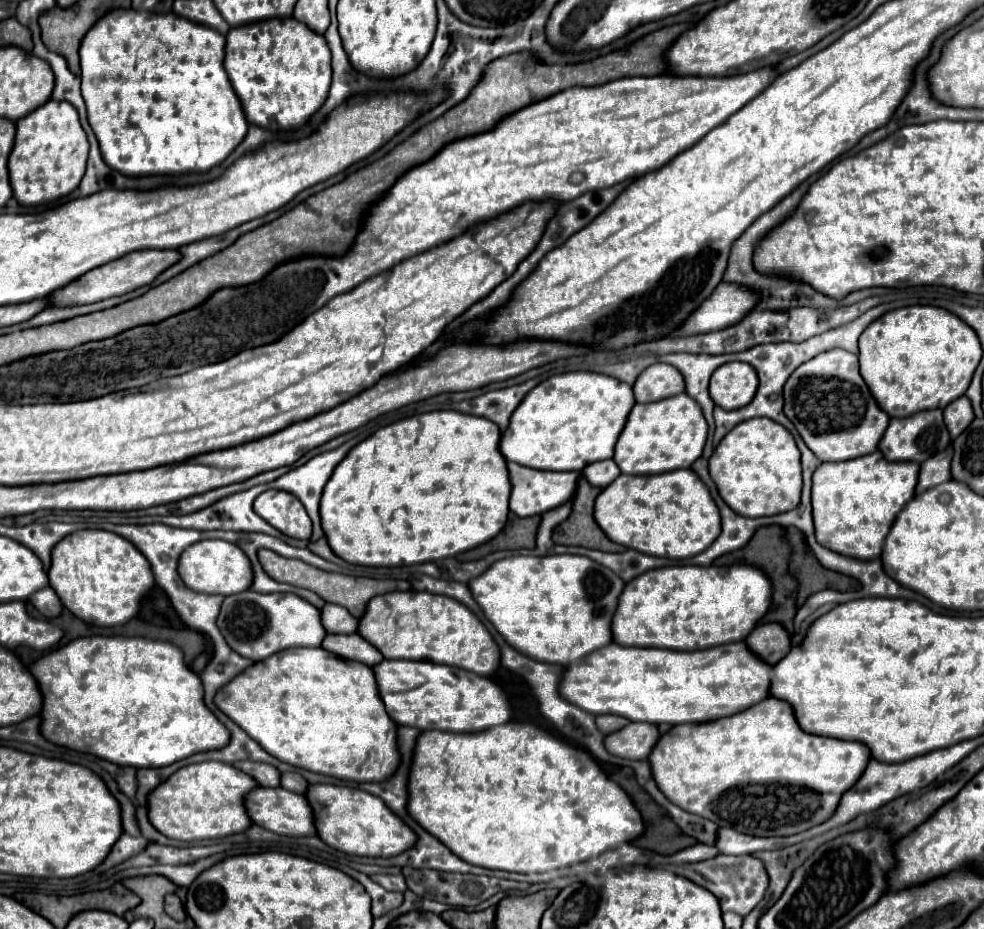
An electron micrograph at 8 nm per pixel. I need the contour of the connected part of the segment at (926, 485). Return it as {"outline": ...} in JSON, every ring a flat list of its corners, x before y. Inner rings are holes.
{"outline":[[945,449,943,453,937,453,935,457,927,459,921,465,921,473,919,473,919,483,917,483,917,495,933,489,935,485,941,485,943,481,951,479,951,457,953,457,953,449]]}

